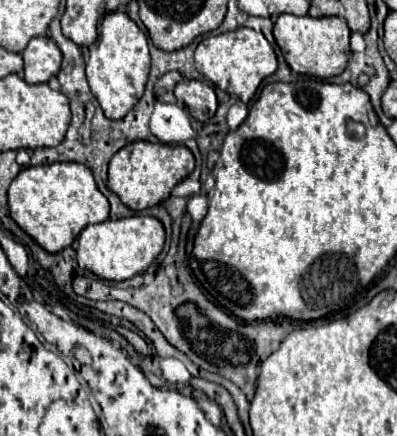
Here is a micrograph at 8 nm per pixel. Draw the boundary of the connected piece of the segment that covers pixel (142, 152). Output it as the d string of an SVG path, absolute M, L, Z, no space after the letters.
M132 142L118 150L108 168L108 190L116 192L124 206L130 210L144 210L164 202L172 188L194 170L194 156L184 144L160 144L160 142Z

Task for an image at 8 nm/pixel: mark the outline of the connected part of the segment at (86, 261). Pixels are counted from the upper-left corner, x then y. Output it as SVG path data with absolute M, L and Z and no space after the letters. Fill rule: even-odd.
M130 216L120 220L104 220L90 224L77 238L76 261L80 268L94 272L104 280L126 280L146 272L164 248L164 226L154 216Z

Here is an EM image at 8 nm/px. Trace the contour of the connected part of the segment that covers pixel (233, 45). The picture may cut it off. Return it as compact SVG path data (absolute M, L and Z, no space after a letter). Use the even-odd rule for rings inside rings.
M240 26L238 30L224 32L218 36L204 38L196 48L194 60L196 60L196 70L202 76L206 76L216 88L228 94L236 94L244 104L248 104L254 98L264 78L274 74L278 68L274 48L264 38L264 34L246 26Z

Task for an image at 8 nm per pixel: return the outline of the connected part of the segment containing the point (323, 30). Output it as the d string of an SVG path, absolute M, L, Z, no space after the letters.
M280 14L274 24L274 38L280 46L288 66L298 74L308 74L316 78L330 78L344 72L350 58L350 28L344 18L312 18L312 16L294 16Z

